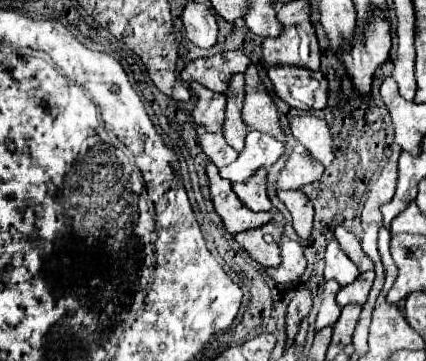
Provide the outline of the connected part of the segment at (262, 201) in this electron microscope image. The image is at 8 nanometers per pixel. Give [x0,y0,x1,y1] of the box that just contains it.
[233,169,273,211]

